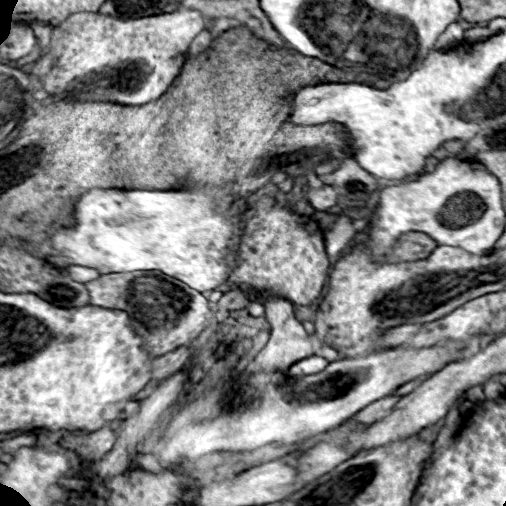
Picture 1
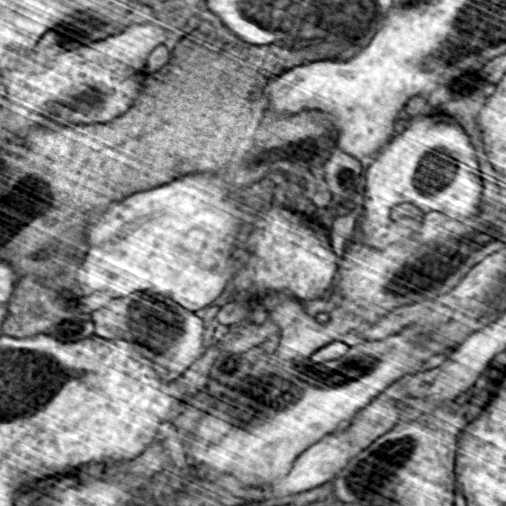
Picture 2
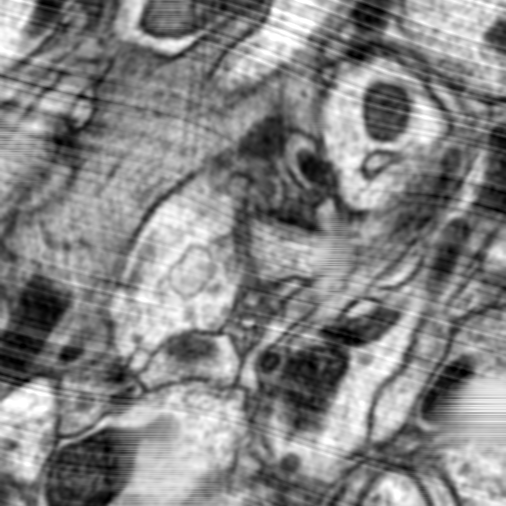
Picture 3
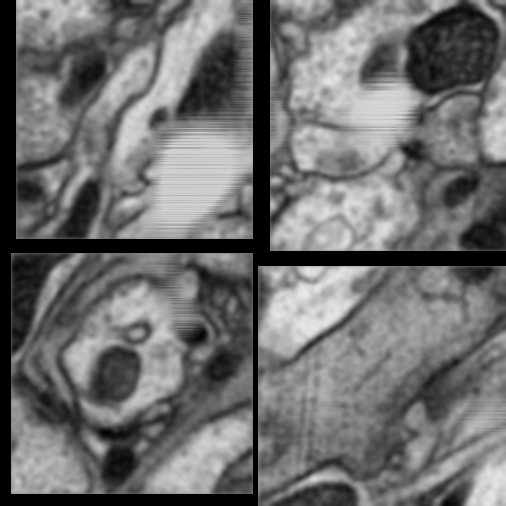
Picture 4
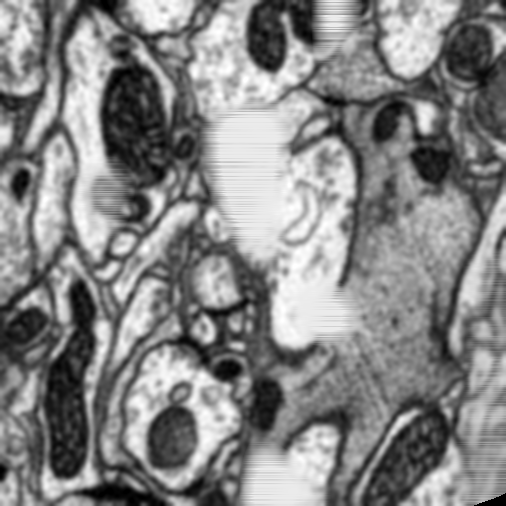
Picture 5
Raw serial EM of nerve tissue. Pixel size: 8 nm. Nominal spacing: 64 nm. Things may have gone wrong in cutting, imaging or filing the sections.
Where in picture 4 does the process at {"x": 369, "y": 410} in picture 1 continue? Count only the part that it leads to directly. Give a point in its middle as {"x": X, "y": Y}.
{"x": 35, "y": 190}

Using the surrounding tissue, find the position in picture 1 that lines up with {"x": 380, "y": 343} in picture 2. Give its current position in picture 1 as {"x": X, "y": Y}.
{"x": 359, "y": 363}

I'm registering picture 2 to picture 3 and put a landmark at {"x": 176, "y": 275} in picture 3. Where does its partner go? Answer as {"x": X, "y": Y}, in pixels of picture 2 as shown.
{"x": 178, "y": 238}

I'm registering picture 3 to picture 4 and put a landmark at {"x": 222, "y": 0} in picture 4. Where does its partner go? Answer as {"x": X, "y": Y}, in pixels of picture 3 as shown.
{"x": 315, "y": 478}

